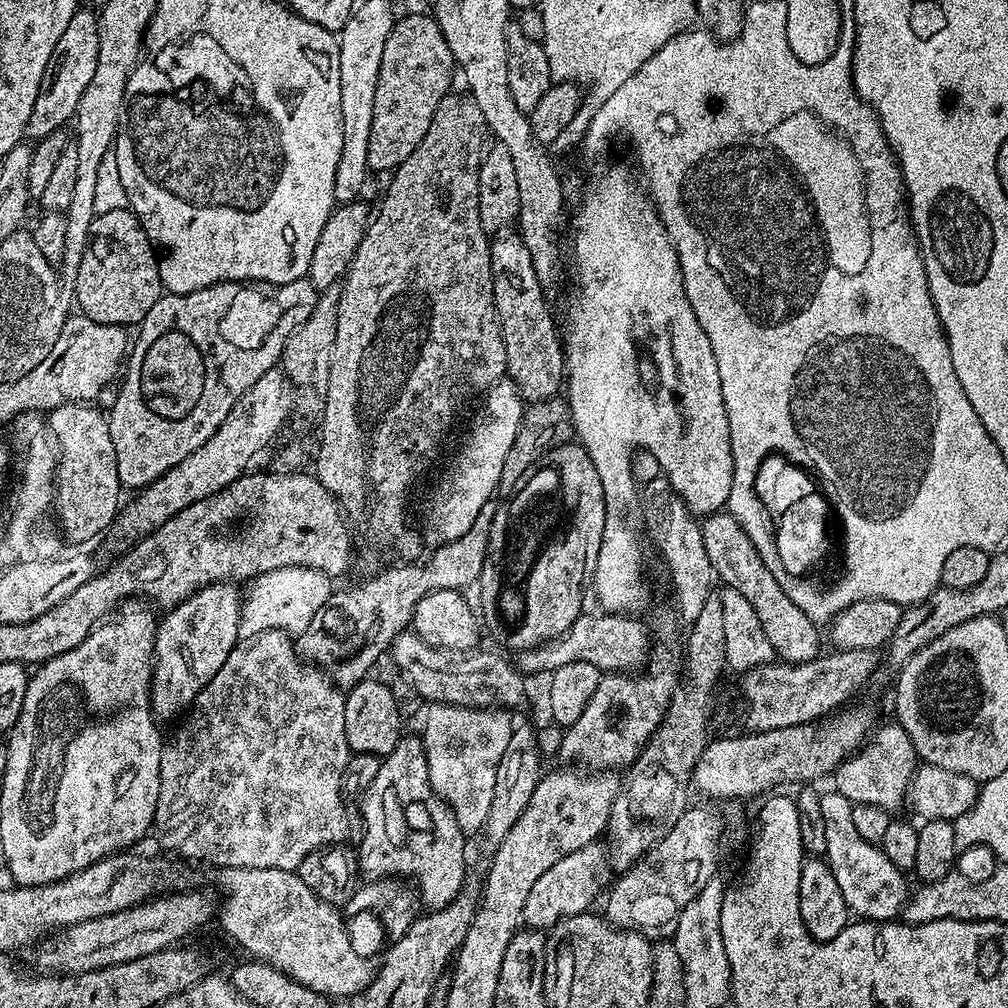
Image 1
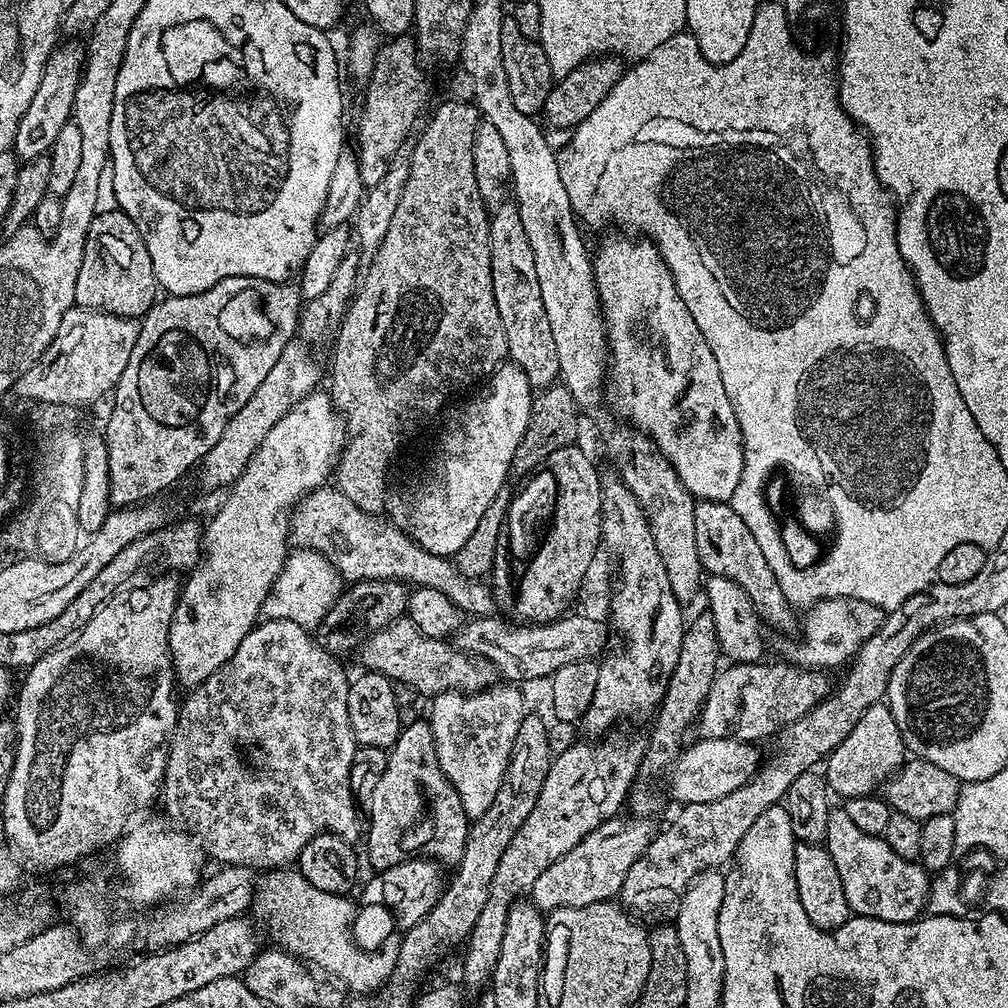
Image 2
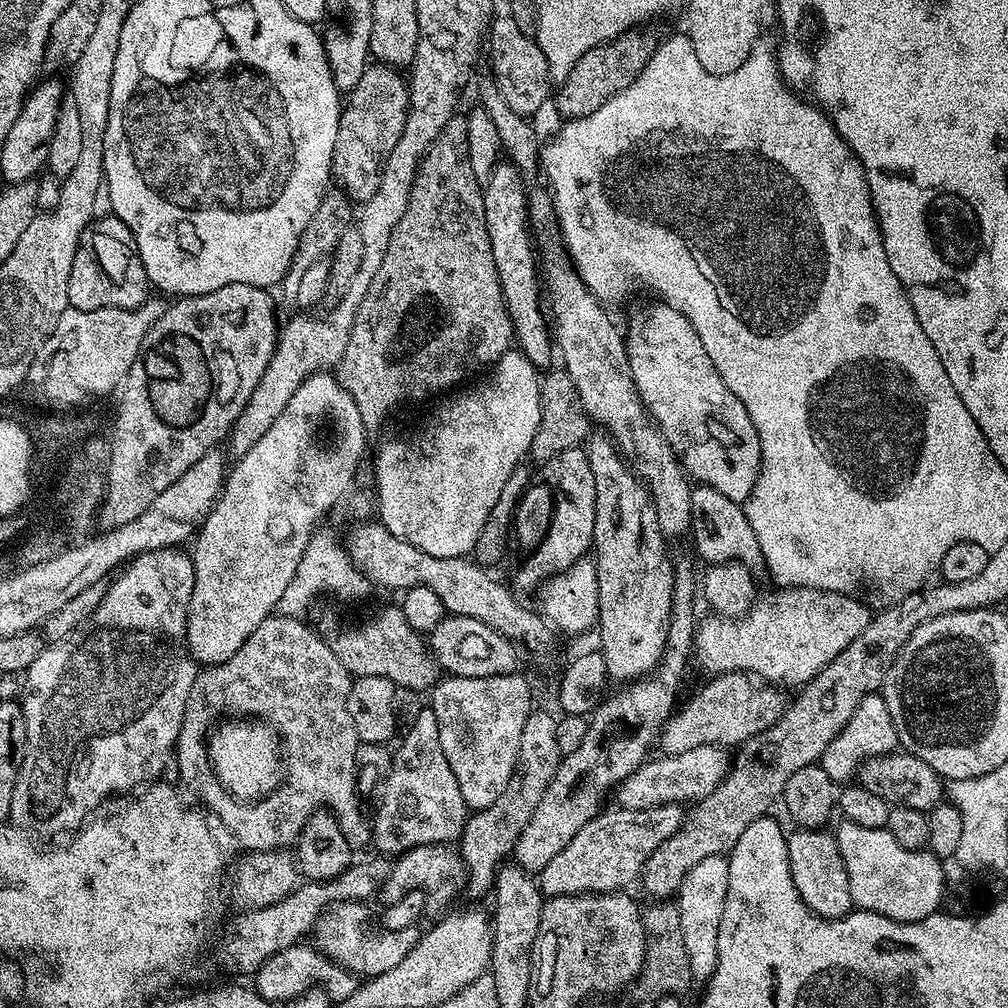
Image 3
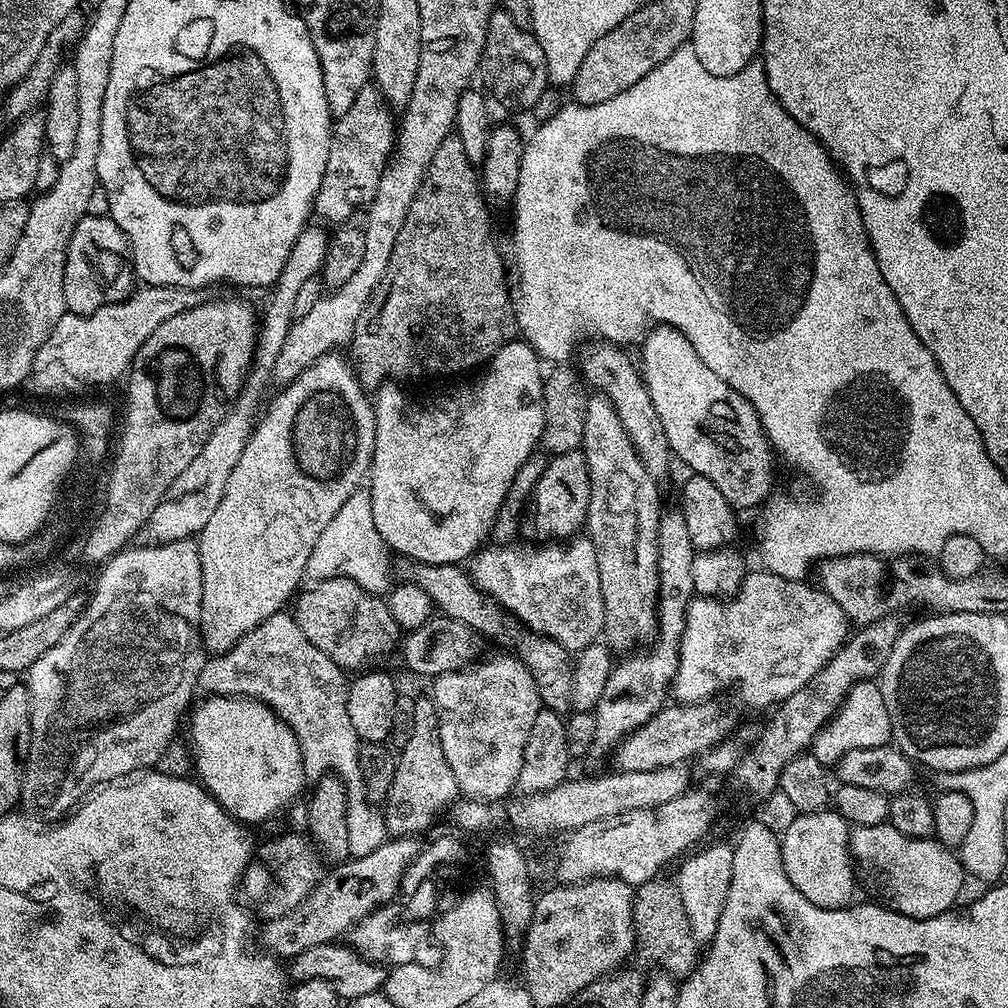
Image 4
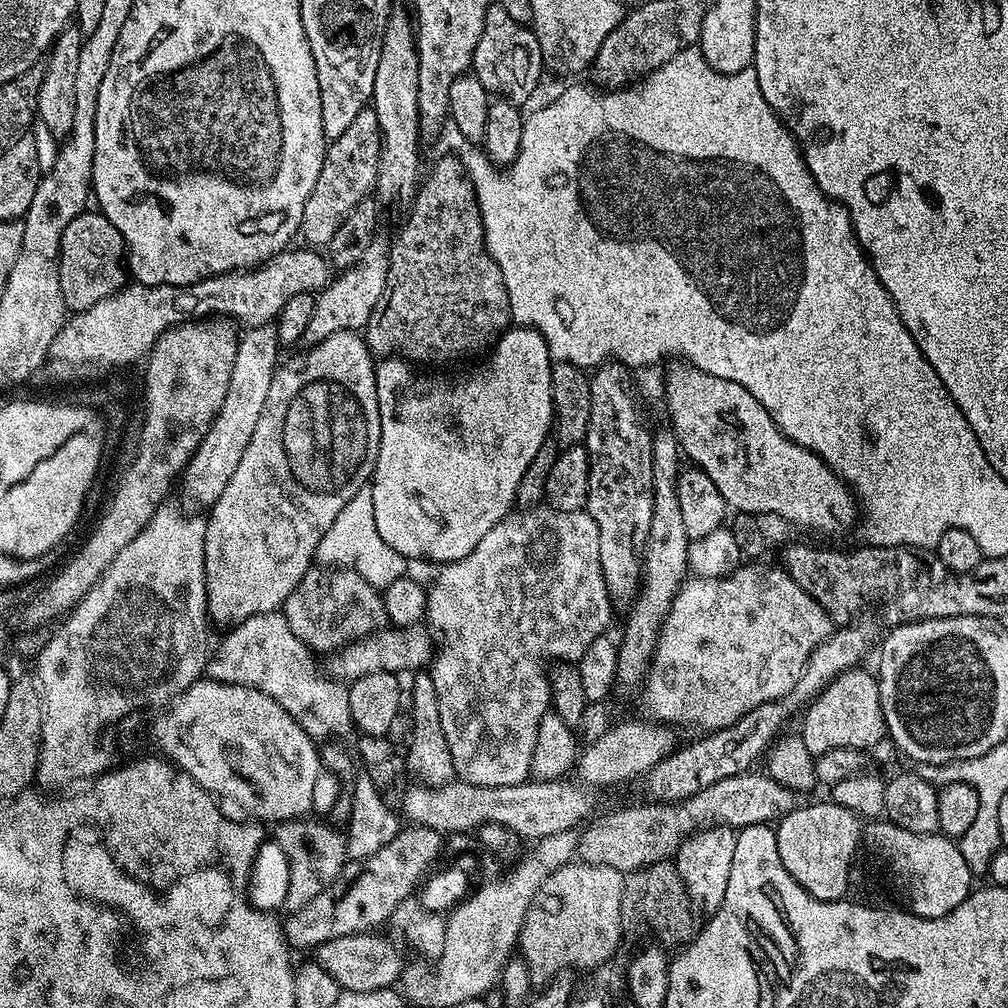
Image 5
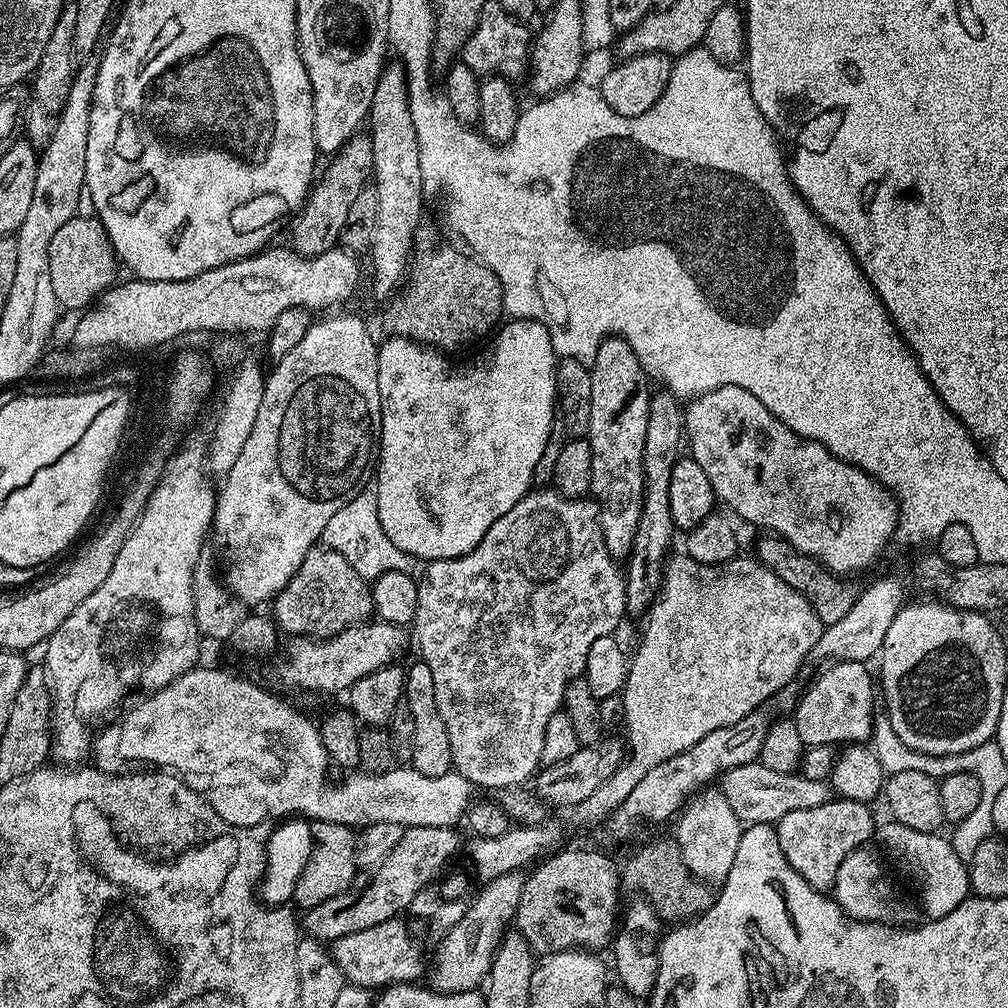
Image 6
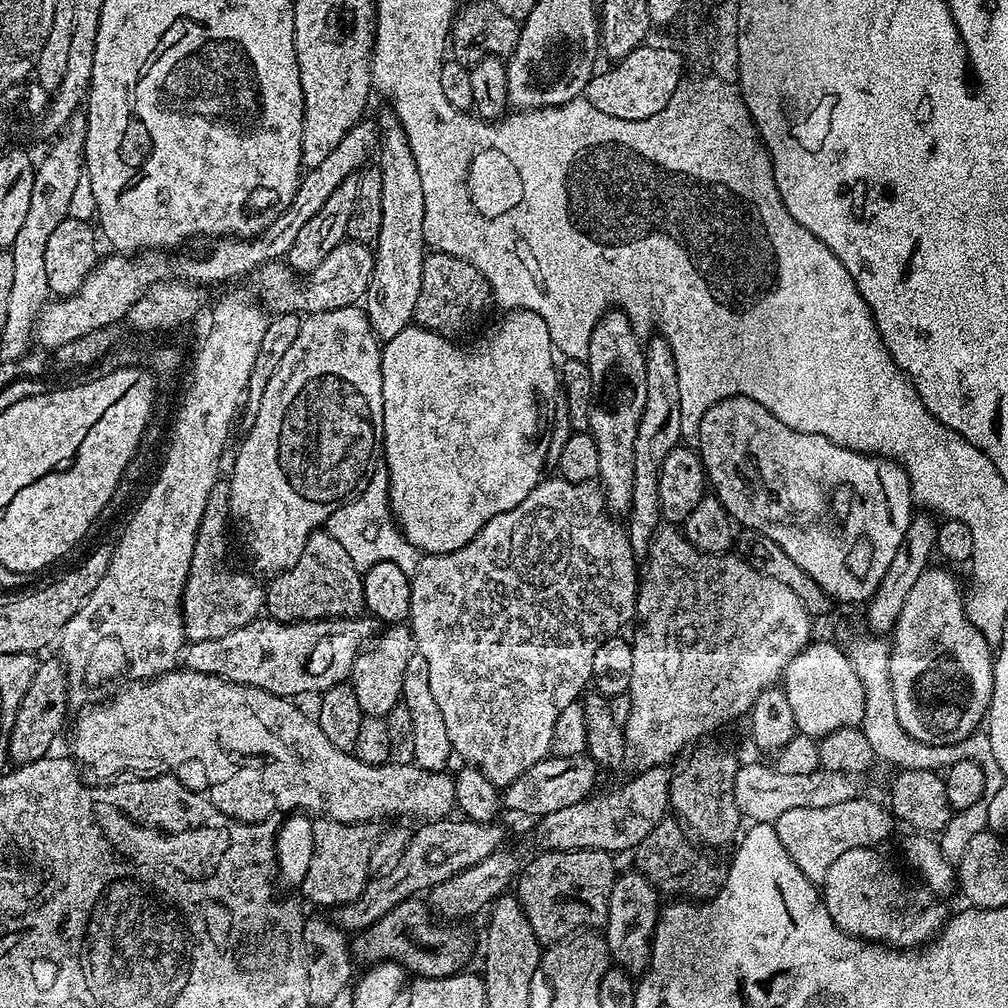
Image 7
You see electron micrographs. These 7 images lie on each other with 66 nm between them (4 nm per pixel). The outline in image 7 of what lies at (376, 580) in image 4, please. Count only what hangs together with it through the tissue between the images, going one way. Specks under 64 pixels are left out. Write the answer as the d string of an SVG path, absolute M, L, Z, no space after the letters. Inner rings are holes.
M376 466L368 478L368 484L348 503L330 514L326 530L350 554L350 562L358 569L366 569L378 562L394 562L408 576L412 576L420 565L421 553L400 531L396 517L392 514L392 503L388 497L388 469Z

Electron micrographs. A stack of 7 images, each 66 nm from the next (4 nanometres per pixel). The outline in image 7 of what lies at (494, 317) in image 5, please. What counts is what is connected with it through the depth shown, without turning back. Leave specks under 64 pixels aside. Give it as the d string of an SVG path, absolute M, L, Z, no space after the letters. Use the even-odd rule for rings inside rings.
M429 251L422 266L422 290L418 294L415 323L439 336L455 337L455 332L472 324L493 303L488 280L474 266L445 252Z

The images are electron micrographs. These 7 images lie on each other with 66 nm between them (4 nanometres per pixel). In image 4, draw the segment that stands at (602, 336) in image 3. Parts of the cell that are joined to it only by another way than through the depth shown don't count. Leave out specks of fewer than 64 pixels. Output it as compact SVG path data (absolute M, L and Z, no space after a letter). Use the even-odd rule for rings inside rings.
M607 342L585 343L579 353L579 371L589 389L599 390L614 406L614 410L622 418L622 426L626 426L626 434L630 434L630 442L634 442L634 450L638 458L642 458L642 466L646 466L649 474L663 478L668 467L674 464L672 447L666 438L666 426L662 426L662 418L658 418L658 410L654 410L654 402L650 398L644 377L637 365L627 356L623 347Z

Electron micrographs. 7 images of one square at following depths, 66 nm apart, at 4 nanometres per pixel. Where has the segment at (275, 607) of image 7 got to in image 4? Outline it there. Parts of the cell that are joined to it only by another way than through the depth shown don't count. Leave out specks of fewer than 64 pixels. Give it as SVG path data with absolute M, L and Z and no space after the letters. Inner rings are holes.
M350 578L317 579L306 588L294 600L298 626L302 626L302 634L306 634L306 638L310 638L310 642L314 642L314 646L318 646L318 650L328 655L339 668L363 669L367 660L376 660L397 647L402 629L394 622L394 614L390 614L381 597L362 590L358 582Z

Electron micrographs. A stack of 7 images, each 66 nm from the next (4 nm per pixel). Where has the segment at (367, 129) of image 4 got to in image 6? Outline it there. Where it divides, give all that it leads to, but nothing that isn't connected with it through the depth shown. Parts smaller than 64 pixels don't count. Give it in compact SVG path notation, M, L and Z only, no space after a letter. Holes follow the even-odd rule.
M357 134L350 137L331 157L331 160L332 165L325 170L324 177L321 180L319 177L315 181L308 199L304 202L303 206L299 209L298 215L295 217L297 220L296 225L292 228L292 241L290 241L290 244L302 256L326 254L326 250L337 247L340 235L342 234L342 226L346 222L346 214L350 214L350 205L353 204L354 198L358 198L358 194L369 183L372 175L374 146L372 145L371 135Z

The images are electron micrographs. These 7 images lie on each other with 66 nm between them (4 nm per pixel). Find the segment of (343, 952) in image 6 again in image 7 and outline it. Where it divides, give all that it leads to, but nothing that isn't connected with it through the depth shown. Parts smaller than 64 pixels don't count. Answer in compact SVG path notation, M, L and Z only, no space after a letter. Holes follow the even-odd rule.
M413 898L403 900L388 915L381 918L377 924L372 924L359 933L354 940L354 952L367 962L391 962L401 964L405 972L414 976L425 976L426 978L446 978L455 976L465 971L468 959L472 956L472 940L463 932L448 922L441 922L434 915L431 907L423 899Z

